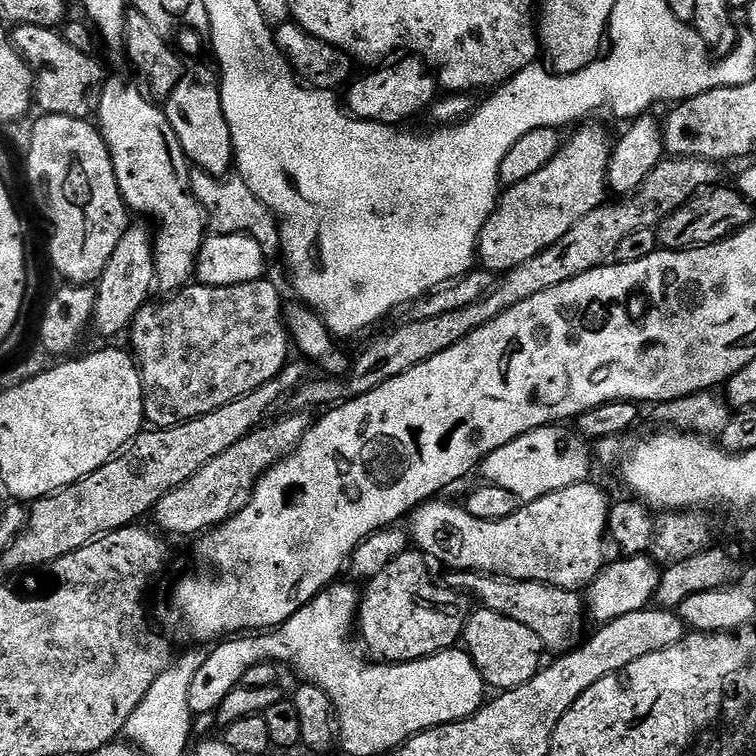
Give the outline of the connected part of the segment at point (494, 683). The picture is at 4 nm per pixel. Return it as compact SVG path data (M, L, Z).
M483 606L477 607L469 615L462 644L475 662L485 685L489 689L496 688L492 690L517 688L530 682L530 678L534 678L540 671L545 659L543 656L546 656L543 642L538 638L538 634L534 634L534 630L530 630L530 626L522 626L522 622L506 618L502 614L494 614L494 610Z

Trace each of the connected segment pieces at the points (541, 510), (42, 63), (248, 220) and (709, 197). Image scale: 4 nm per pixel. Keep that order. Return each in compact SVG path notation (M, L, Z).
M585 482L583 484L575 484L574 486L566 486L557 492L546 494L537 500L529 500L514 514L510 514L510 518L502 518L501 520L483 520L482 518L474 518L474 514L470 514L459 503L447 504L444 498L433 498L427 504L421 504L415 512L411 513L412 528L410 527L410 540L419 551L423 552L425 557L437 560L440 564L445 564L445 569L455 570L457 572L482 572L490 576L503 576L506 580L533 580L534 582L542 582L549 584L555 588L571 588L573 590L583 589L591 584L594 577L599 574L600 569L606 563L604 557L604 540L606 544L606 533L608 531L608 510L610 507L610 499L593 482Z
M17 24L10 32L13 46L32 70L35 107L49 116L87 120L99 109L106 73L94 57L87 56L78 45L60 34L55 28L29 24Z
M196 170L192 172L192 192L204 207L207 227L215 235L243 232L245 236L254 238L258 246L262 246L265 257L272 258L272 255L280 252L280 225L272 211L252 193L244 180L211 176Z
M718 186L702 192L668 215L656 227L659 245L665 251L704 247L705 244L716 244L720 240L728 239L733 233L753 223L753 205L737 189L724 187Z

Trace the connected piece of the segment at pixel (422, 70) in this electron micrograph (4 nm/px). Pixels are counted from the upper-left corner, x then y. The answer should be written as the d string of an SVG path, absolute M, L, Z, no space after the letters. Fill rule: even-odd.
M404 58L401 64L397 62L389 63L387 66L377 67L369 76L364 76L361 80L353 79L347 85L348 104L346 100L346 108L355 119L358 120L374 120L378 124L391 124L400 126L403 120L408 120L411 116L416 116L420 111L431 109L432 105L438 99L438 85L435 75L430 71L427 64L419 58Z

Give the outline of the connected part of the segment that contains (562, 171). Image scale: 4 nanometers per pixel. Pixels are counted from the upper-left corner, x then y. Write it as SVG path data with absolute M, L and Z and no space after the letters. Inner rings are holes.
M585 123L585 128L577 127L572 141L561 147L560 153L550 162L538 170L526 182L518 182L503 189L502 195L496 202L496 209L490 214L486 226L482 226L482 234L478 241L478 260L487 271L503 274L522 266L522 262L530 262L534 254L554 246L562 234L569 232L577 222L586 218L595 208L605 203L604 192L609 191L608 186L608 163L612 157L613 141L608 141L608 136L596 124Z

